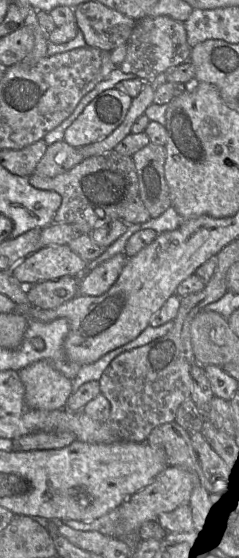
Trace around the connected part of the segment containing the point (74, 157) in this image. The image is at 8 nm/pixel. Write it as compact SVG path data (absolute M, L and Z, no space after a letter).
M61 140L47 146L46 152L37 164L34 173L43 177L55 177L72 169L84 160L80 148Z

